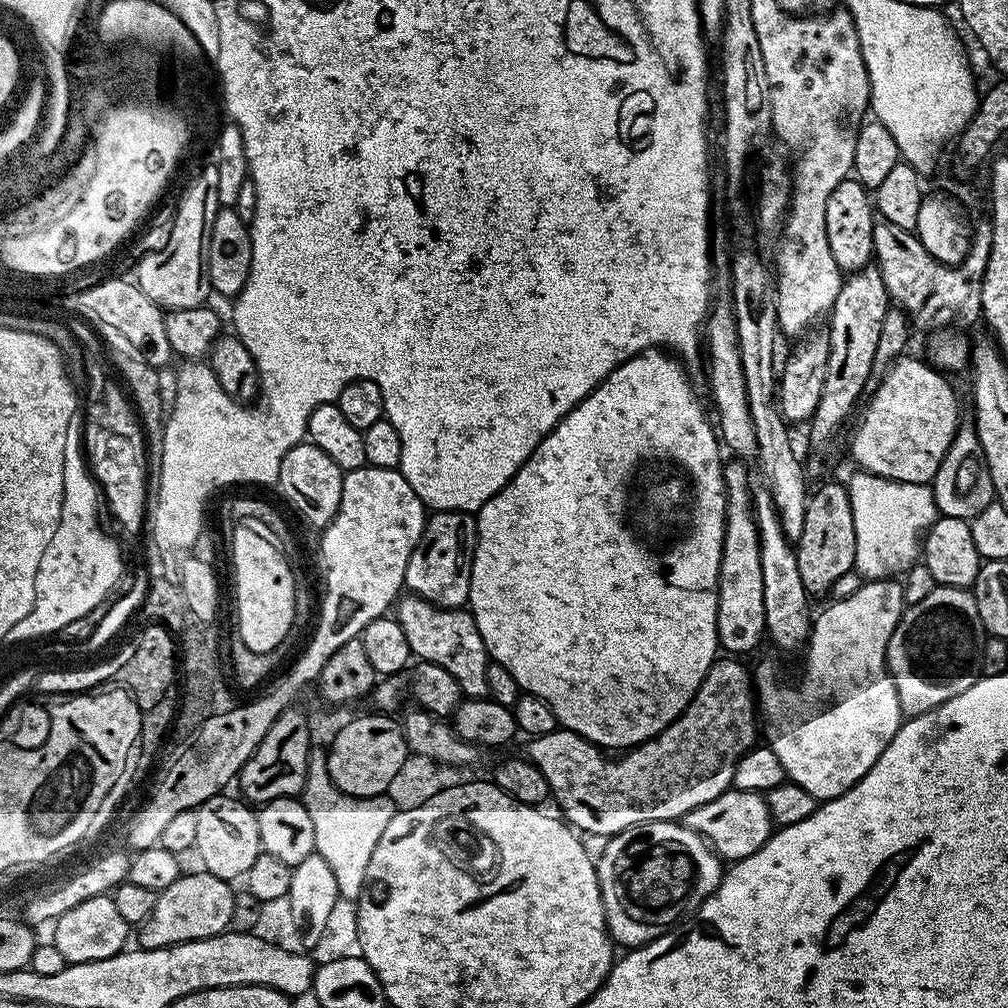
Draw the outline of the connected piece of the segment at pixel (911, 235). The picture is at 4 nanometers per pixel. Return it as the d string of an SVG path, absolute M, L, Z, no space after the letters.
M875 211L873 216L872 248L876 267L886 284L889 301L907 314L915 327L917 324L920 328L942 328L946 324L972 324L981 319L982 282L992 245L991 219L975 221L972 248L960 265L952 267L936 261L913 231L896 226L881 212Z

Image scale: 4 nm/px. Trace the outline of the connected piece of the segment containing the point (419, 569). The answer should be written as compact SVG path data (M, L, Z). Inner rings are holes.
M433 511L424 521L424 533L406 562L404 588L438 608L460 610L468 604L472 559L476 553L476 516L470 512Z

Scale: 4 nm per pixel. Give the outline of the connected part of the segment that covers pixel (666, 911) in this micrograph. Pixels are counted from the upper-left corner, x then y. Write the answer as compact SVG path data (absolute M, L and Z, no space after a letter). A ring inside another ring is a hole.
M651 820L645 824L635 824L633 828L627 828L625 832L611 837L605 844L608 845L604 853L596 860L596 873L604 903L604 917L608 923L608 935L619 947L621 944L624 950L643 948L651 940L675 929L676 923L687 912L695 913L701 902L715 893L726 871L720 857L712 851L712 845L683 822Z

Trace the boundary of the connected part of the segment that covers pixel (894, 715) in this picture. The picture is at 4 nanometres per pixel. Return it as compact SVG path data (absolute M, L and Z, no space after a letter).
M885 578L882 580L868 580L861 583L858 590L854 590L854 594L850 594L850 598L845 600L832 600L829 603L829 608L819 617L815 617L812 626L812 635L808 638L806 645L806 653L808 657L804 660L804 673L800 676L800 681L797 682L796 688L792 684L783 684L782 681L776 677L776 672L770 665L764 664L760 668L760 673L755 673L754 688L758 693L758 708L764 716L768 719L768 740L774 754L778 754L778 758L784 767L785 777L791 783L802 786L802 790L806 790L818 802L825 800L834 800L837 796L841 796L846 790L850 790L855 784L860 781L867 772L872 769L874 762L878 762L878 758L882 754L882 750L886 750L888 743L894 738L894 734L900 729L902 723L902 713L900 710L900 703L898 702L898 690L894 686L894 678L888 673L888 643L894 634L894 630L898 626L898 622L902 618L905 610L904 602L904 586L899 579Z

